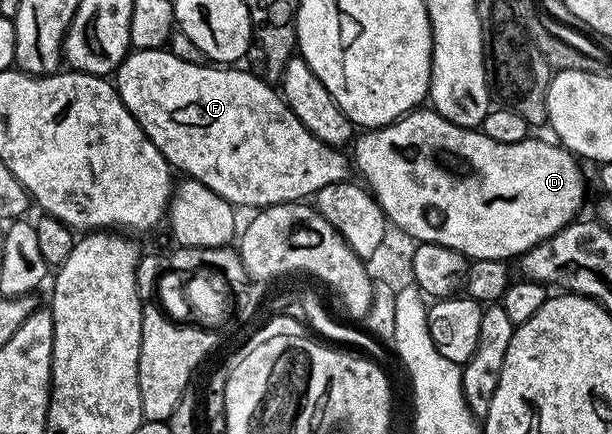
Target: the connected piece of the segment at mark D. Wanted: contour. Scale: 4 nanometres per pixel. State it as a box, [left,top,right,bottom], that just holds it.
[352,107,586,261]

